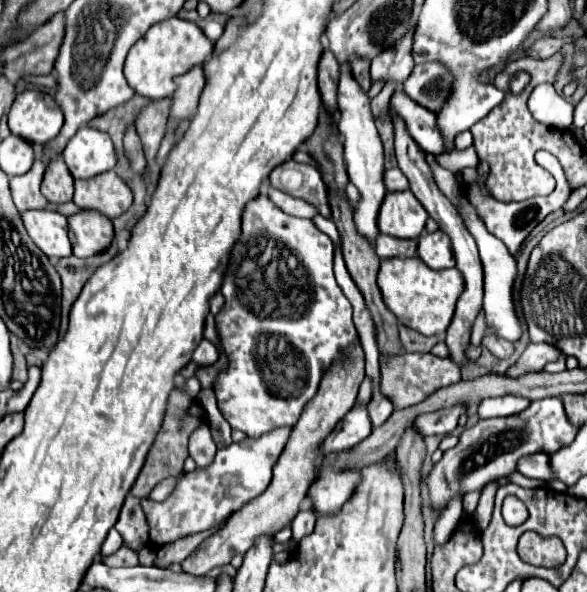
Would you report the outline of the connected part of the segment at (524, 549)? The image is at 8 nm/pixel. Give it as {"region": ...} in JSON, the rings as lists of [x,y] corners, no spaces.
{"region":[[[524,532],[518,542],[518,554],[524,562],[536,564],[536,566],[560,566],[566,558],[564,544],[556,536],[544,538],[542,534],[536,532]]]}

